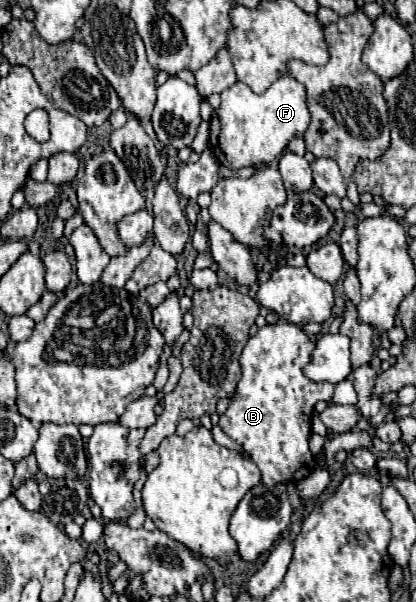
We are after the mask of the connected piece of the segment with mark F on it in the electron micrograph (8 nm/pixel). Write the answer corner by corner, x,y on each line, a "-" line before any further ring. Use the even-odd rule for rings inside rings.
288,74
278,78
264,94
254,94
246,84
236,82
220,98
222,104
210,124
210,150
220,164
234,170
274,162
282,156
288,140
302,136
310,124
304,86

